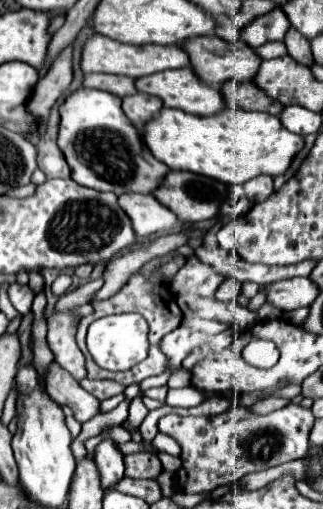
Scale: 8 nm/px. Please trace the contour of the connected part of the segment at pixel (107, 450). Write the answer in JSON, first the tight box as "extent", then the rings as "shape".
{"extent":[95,438,125,490],"shape":[[[105,438],[101,444],[97,444],[95,462],[101,472],[103,490],[109,490],[109,486],[113,486],[113,482],[123,478],[123,472],[125,472],[123,454],[119,452],[117,444],[111,438]]]}

